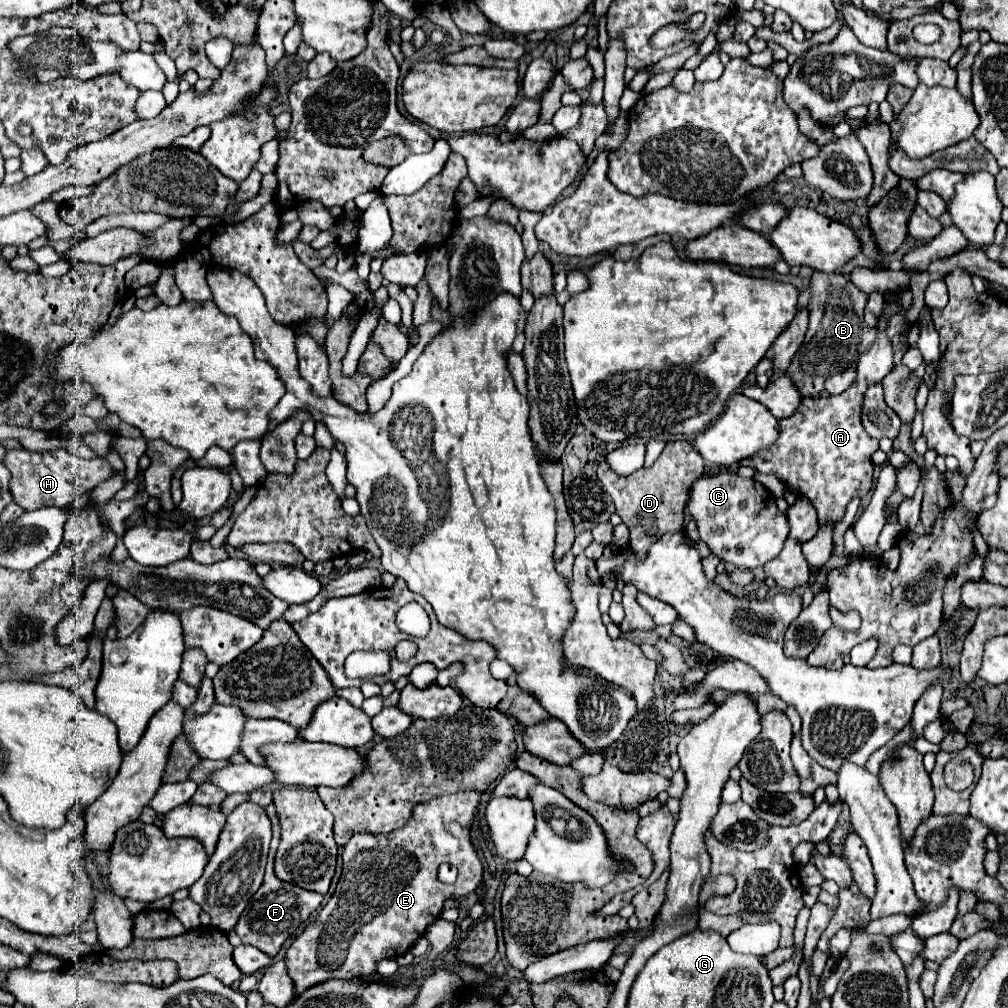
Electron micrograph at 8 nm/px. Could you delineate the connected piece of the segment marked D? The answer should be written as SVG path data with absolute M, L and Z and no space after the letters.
M670 440L658 460L648 468L640 468L628 476L618 476L616 472L612 472L606 458L602 458L596 474L606 492L612 496L616 504L616 514L630 530L632 550L636 550L638 556L646 556L648 544L658 540L658 536L670 530L684 530L682 496L686 496L686 484L690 484L690 480L698 480L698 476L704 474L704 460L694 452L694 448L690 448L688 440Z

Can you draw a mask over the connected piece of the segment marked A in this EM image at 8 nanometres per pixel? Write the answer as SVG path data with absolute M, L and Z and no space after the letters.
M902 286L898 292L886 298L886 306L878 318L878 336L874 344L858 358L858 376L854 384L838 396L804 398L792 416L778 422L778 440L770 448L760 450L756 456L742 462L742 466L750 466L758 472L776 474L786 486L790 484L796 494L808 496L818 510L820 524L824 524L828 518L840 520L846 512L846 504L854 496L866 496L866 492L872 488L874 466L870 456L878 450L878 440L870 438L860 424L862 392L866 392L870 384L878 384L890 372L890 368L894 368L892 342L886 336L886 324L900 312L900 294L906 288L908 286Z

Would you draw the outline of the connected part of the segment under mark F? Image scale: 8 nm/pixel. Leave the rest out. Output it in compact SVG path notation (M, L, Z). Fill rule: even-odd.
M270 804L266 808L266 814L272 822L272 844L270 844L270 854L268 854L268 864L266 864L266 874L264 874L264 882L258 888L258 892L250 898L246 910L242 912L238 924L234 926L234 932L240 936L242 944L250 944L258 950L262 950L268 956L276 956L282 948L282 944L298 930L298 926L308 920L308 916L322 904L322 896L316 892L308 892L302 890L298 886L292 886L288 882L282 882L274 876L274 854L280 842L280 824L278 824L278 816L276 816L276 808L274 804Z

